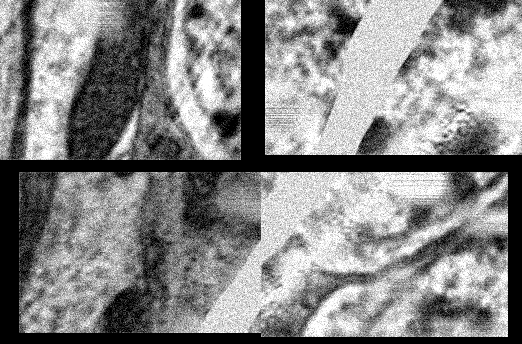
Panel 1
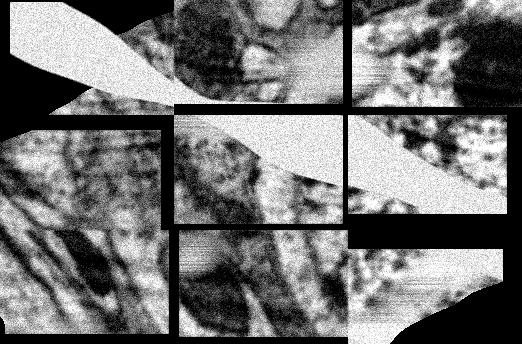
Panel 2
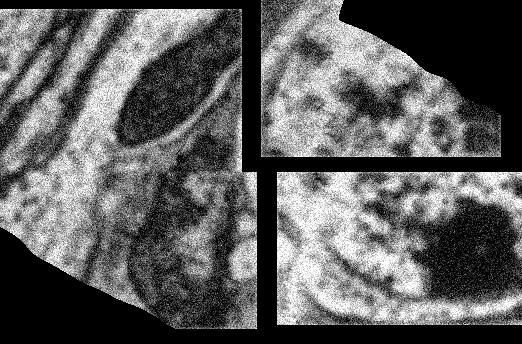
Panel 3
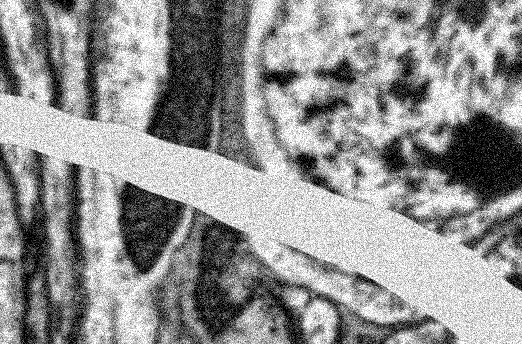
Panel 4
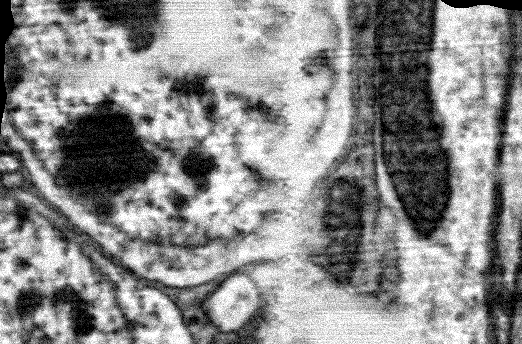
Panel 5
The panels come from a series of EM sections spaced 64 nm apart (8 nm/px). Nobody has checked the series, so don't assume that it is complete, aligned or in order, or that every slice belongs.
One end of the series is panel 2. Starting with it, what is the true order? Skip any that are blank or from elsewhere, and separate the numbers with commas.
2, 3, 4, 5, 1

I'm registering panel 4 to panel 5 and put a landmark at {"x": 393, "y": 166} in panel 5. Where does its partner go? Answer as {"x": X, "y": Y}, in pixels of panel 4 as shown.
{"x": 177, "y": 207}

